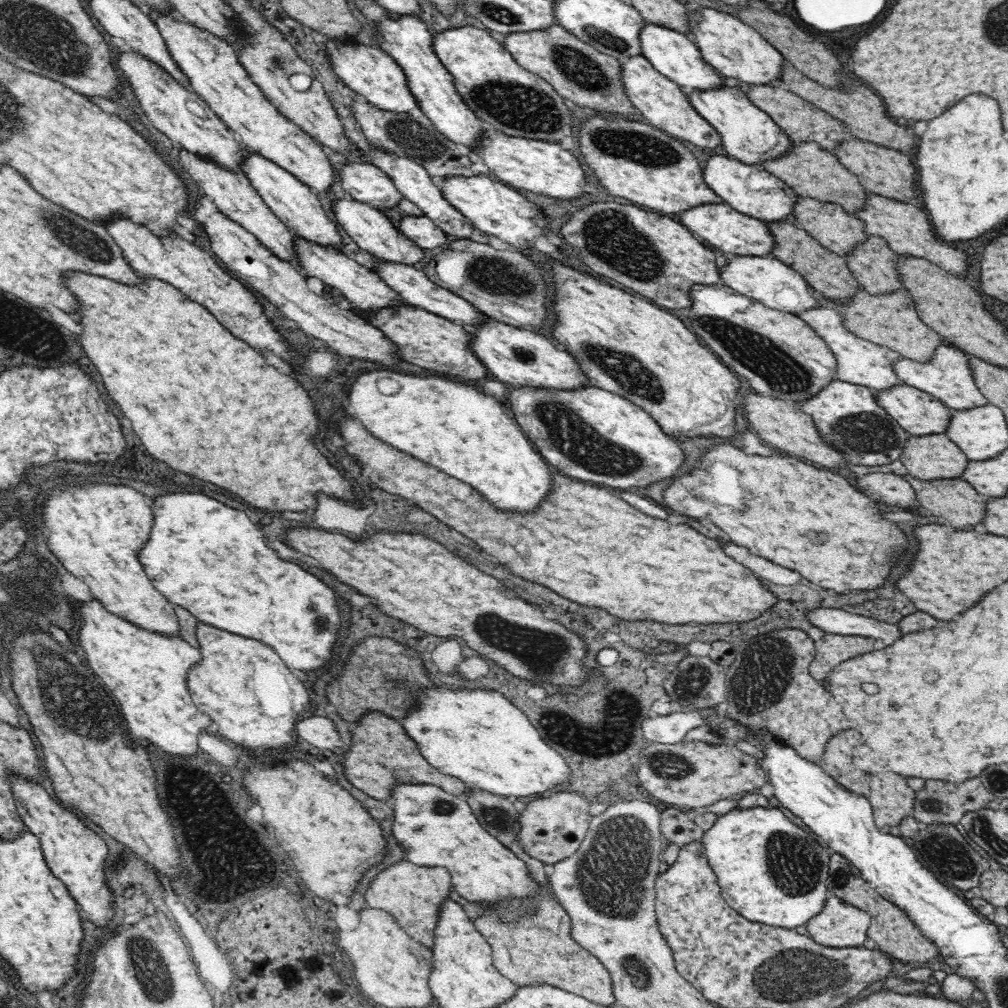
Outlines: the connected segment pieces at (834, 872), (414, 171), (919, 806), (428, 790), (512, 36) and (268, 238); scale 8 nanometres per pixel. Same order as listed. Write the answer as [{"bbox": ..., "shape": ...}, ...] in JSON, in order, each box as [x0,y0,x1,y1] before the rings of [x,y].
[{"bbox":[827,853,938,965],"shape":[[[834,853],[829,858],[829,878],[827,880],[828,893],[834,894],[856,908],[866,911],[871,916],[871,923],[867,930],[867,936],[872,938],[880,951],[890,958],[904,961],[908,965],[913,963],[926,963],[938,960],[938,947],[924,936],[920,929],[914,925],[914,921],[906,915],[906,911],[900,909],[896,903],[890,902],[862,877],[856,868],[846,857],[840,853]]]},{"bbox":[369,145,474,239],"shape":[[[374,145],[369,148],[369,158],[371,158],[372,165],[378,167],[392,179],[399,194],[418,206],[424,216],[433,220],[444,233],[457,236],[458,239],[466,239],[472,235],[474,224],[471,224],[462,213],[458,213],[458,209],[443,198],[440,187],[421,164],[416,164],[410,159],[390,155],[390,153],[384,153],[384,151],[376,149]]]},{"bbox":[912,776,996,826],"shape":[[[979,776],[970,777],[961,783],[928,779],[925,780],[924,788],[915,792],[912,816],[921,826],[930,826],[930,824],[955,826],[968,812],[986,808],[986,804],[992,800],[996,800],[995,796],[982,784]]]},{"bbox":[391,782,546,921],"shape":[[[400,782],[391,789],[394,809],[392,833],[397,843],[404,849],[406,859],[418,866],[446,868],[456,892],[470,902],[487,904],[489,909],[485,912],[500,913],[502,921],[519,921],[533,915],[535,911],[533,900],[546,889],[546,884],[538,884],[532,880],[526,863],[482,828],[464,797],[446,792],[434,784]]]},{"bbox":[502,24,638,117],"shape":[[[559,24],[544,30],[508,33],[504,35],[502,45],[522,68],[549,82],[560,96],[577,106],[593,108],[599,114],[614,117],[622,114],[638,116],[620,80],[621,61],[582,42]]]},{"bbox":[173,146,301,270],"shape":[[[173,146],[173,150],[184,170],[196,180],[200,192],[204,193],[212,203],[216,204],[221,214],[230,218],[230,221],[240,224],[247,232],[254,234],[256,239],[266,246],[273,255],[289,264],[293,264],[293,266],[297,266],[301,270],[300,265],[298,265],[297,254],[293,251],[293,238],[295,235],[272,213],[272,210],[264,203],[258,191],[250,184],[249,178],[242,171],[224,169],[214,161],[192,154],[192,152],[188,152],[182,147]]]}]

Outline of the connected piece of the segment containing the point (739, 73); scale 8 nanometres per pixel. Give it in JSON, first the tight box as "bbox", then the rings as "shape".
{"bbox":[688,8,787,85],"shape":[[[700,8],[688,15],[689,32],[696,36],[696,46],[702,58],[720,75],[753,84],[782,85],[783,66],[787,63],[757,30],[738,17],[714,8]]]}

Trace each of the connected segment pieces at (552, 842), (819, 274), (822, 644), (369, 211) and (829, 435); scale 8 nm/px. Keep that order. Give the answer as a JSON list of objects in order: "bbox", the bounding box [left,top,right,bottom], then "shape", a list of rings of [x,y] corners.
[{"bbox":[517,790,593,867],"shape":[[[562,790],[542,793],[540,798],[534,798],[519,812],[520,831],[517,841],[524,852],[551,867],[559,860],[572,856],[580,848],[593,817],[589,813],[590,807],[590,802],[578,792]]]},{"bbox":[765,221,862,303],"shape":[[[791,221],[765,223],[768,224],[772,237],[776,239],[774,240],[776,246],[774,246],[769,256],[776,257],[783,264],[798,272],[802,276],[802,279],[809,286],[812,286],[818,294],[822,294],[822,296],[830,299],[830,301],[845,303],[855,295],[858,289],[862,288],[861,284],[850,273],[844,256],[840,256],[826,247],[822,247],[818,241],[810,237],[806,231],[797,228]]]},{"bbox":[809,633,876,685],"shape":[[[826,633],[816,640],[815,655],[809,666],[809,671],[815,680],[826,685],[829,682],[830,671],[845,660],[857,657],[858,654],[874,650],[876,639],[862,635],[834,635]]]},{"bbox":[330,197,424,267],"shape":[[[344,197],[340,198],[340,200],[332,200],[330,204],[332,204],[334,220],[353,238],[362,250],[366,250],[376,258],[390,263],[398,262],[399,264],[414,267],[418,262],[424,261],[422,248],[402,235],[398,228],[393,226],[390,218],[388,219],[380,210],[356,200],[345,200]]]},{"bbox":[797,379,911,467],"shape":[[[840,379],[831,380],[820,392],[817,392],[817,395],[811,396],[806,400],[800,401],[797,405],[797,408],[800,408],[806,414],[809,414],[813,418],[814,426],[817,428],[819,435],[824,439],[826,444],[833,446],[836,450],[843,454],[843,457],[851,464],[854,464],[857,467],[860,465],[864,466],[882,466],[882,464],[890,464],[894,460],[898,460],[902,454],[906,440],[911,436],[909,432],[906,432],[891,416],[875,401],[873,389],[868,388],[867,386],[860,386],[859,384],[850,384],[846,381],[841,381]]]}]

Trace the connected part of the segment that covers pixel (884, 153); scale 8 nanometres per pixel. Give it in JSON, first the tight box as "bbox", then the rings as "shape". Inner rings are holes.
{"bbox":[832,136,925,209],"shape":[[[854,136],[852,139],[843,140],[832,152],[848,172],[859,178],[868,193],[884,196],[890,200],[913,203],[919,209],[925,208],[919,198],[920,191],[916,187],[917,168],[914,168],[915,163],[910,159],[910,154],[864,141]]]}

